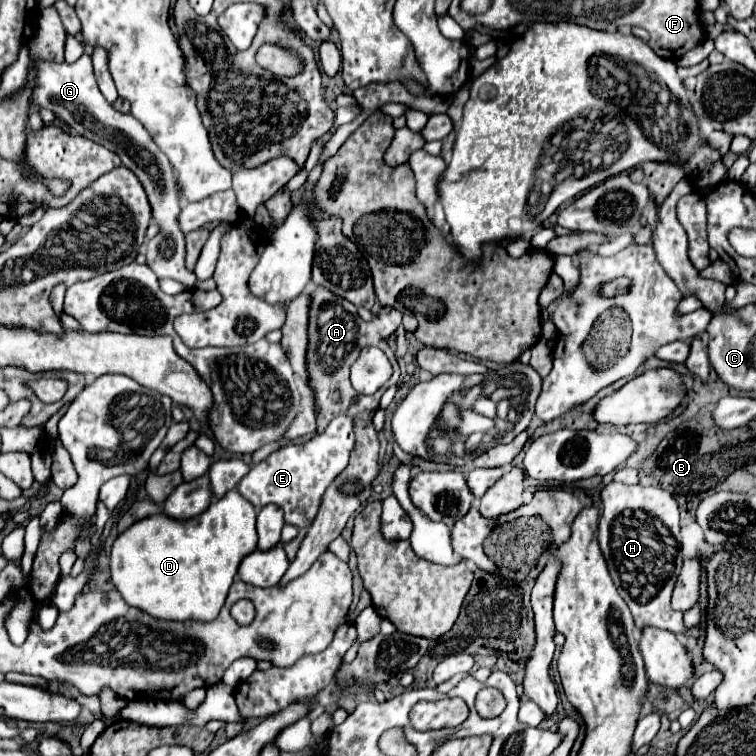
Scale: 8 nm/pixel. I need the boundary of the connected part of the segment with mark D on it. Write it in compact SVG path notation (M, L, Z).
M230 491L222 499L210 503L210 507L202 515L188 521L176 521L160 513L140 519L138 523L122 531L116 537L110 555L112 583L122 599L126 599L126 603L138 607L140 611L146 611L156 619L212 621L218 617L228 589L234 583L240 559L256 549L256 539L256 509L246 499L242 499L240 493Z

